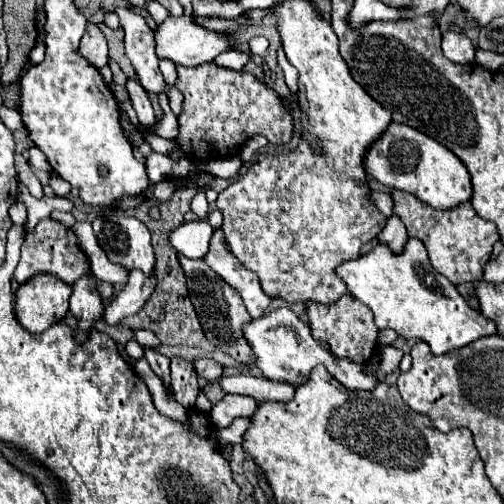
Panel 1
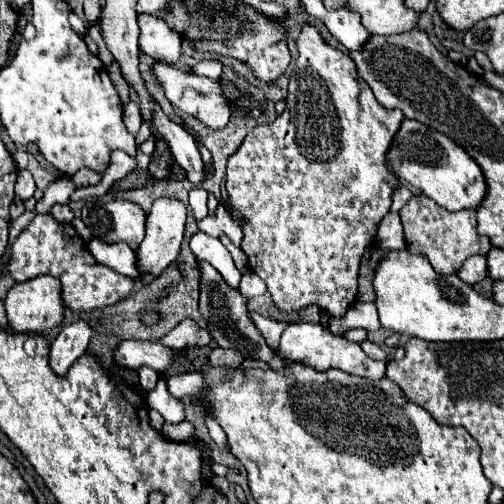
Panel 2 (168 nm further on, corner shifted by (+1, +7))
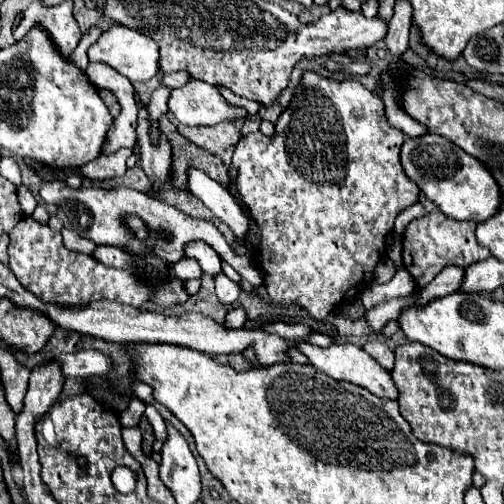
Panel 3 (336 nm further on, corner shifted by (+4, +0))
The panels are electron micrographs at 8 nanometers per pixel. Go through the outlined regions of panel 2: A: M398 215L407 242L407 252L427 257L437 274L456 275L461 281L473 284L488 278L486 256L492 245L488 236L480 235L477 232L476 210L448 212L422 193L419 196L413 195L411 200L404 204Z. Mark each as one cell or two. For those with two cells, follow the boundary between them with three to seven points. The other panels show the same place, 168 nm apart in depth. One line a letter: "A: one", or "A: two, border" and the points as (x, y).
A: two, border (485, 257), (477, 254), (470, 255), (455, 271), (456, 274)

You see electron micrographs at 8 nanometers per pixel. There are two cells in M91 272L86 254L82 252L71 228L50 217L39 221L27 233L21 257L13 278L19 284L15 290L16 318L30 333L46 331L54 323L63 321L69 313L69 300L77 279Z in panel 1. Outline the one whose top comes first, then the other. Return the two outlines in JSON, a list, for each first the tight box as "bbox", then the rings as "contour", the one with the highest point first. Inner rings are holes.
[{"bbox":[13,217,91,286],"contour":[[[48,217],[39,221],[33,231],[27,233],[13,278],[17,284],[21,284],[37,273],[50,273],[62,279],[67,285],[73,286],[77,279],[88,272],[91,272],[90,264],[78,245],[75,233],[68,226]]]},{"bbox":[14,273,73,333],"contour":[[[37,273],[14,292],[16,318],[26,331],[41,333],[69,313],[73,286],[50,273]]]}]

